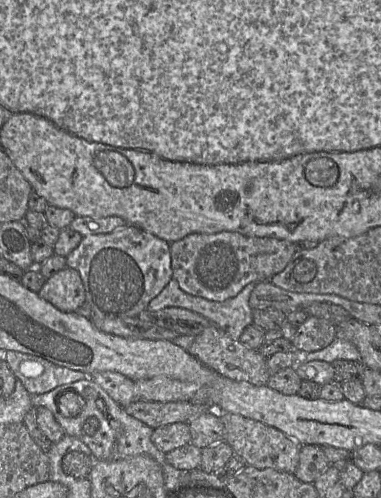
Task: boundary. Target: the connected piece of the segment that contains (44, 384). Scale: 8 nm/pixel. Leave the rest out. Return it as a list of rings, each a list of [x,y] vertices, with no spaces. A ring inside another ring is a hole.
[[[8,350],[5,352],[4,356],[16,380],[18,379],[22,383],[30,395],[43,394],[57,386],[73,383],[78,380],[89,379],[88,374],[57,366],[43,358],[31,354]]]

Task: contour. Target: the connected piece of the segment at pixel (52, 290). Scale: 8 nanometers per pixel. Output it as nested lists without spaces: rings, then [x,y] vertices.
[[[69,267],[45,280],[39,296],[63,312],[75,312],[85,302],[85,289],[77,270]]]

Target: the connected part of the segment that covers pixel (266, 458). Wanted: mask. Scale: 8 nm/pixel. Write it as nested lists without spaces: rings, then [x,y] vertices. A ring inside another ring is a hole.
[[[222,412],[220,419],[224,425],[224,441],[229,444],[233,454],[239,457],[245,465],[257,469],[272,468],[294,474],[299,462],[300,445],[293,439],[274,427],[238,414]]]

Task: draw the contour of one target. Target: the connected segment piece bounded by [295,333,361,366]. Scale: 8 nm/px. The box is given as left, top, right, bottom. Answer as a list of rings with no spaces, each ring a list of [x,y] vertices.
[[[337,333],[335,339],[321,350],[314,352],[297,351],[295,366],[314,360],[331,364],[335,360],[360,361],[361,357],[357,347]]]

